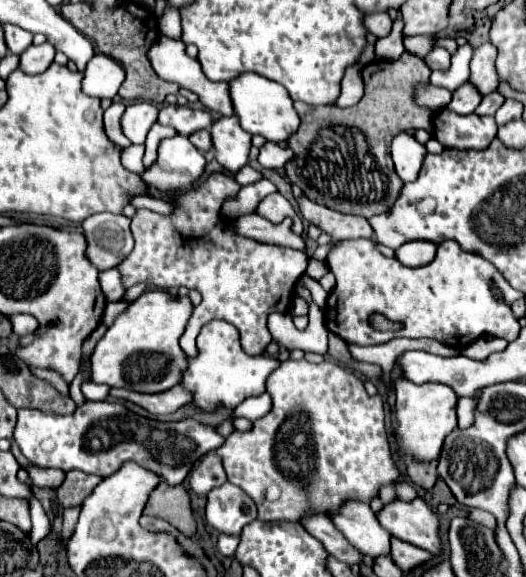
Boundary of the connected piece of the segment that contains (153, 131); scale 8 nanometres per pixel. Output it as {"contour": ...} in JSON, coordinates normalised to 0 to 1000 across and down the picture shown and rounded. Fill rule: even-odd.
{"contour":[[[293,215],[281,229],[281,239],[278,239],[278,267],[274,267],[274,291],[285,291],[297,274],[300,274],[300,250],[312,243],[312,239],[323,239],[331,236],[331,225],[319,222],[319,218],[304,218],[304,215]]]}

